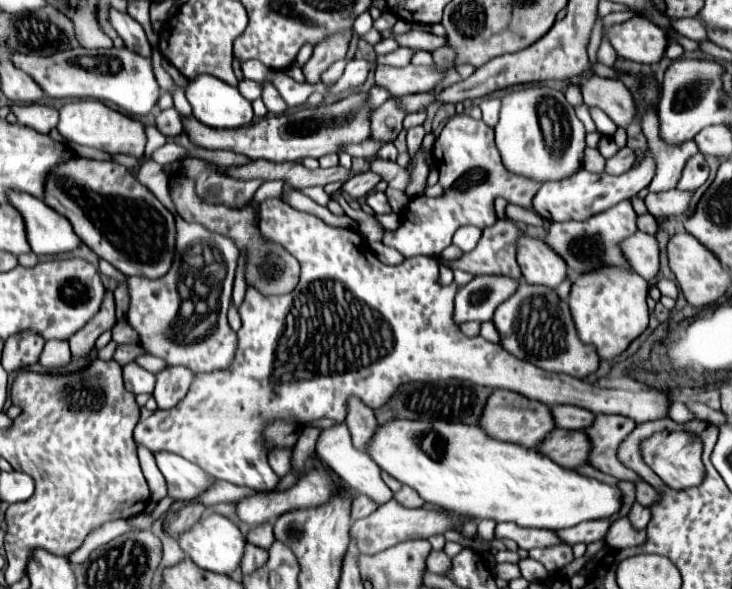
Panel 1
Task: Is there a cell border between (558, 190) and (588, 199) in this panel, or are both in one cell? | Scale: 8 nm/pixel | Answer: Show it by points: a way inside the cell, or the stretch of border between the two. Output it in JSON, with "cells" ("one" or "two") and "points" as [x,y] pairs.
{"cells":"one","points":[[571,195]]}

